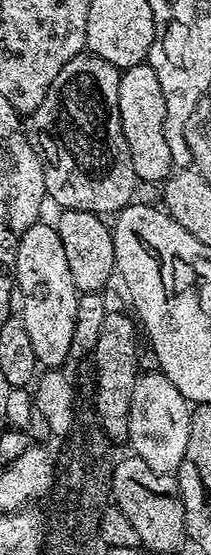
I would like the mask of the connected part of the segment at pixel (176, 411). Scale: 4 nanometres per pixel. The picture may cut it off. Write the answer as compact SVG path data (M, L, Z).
M146 370L136 382L132 397L131 420L128 422L128 444L133 455L140 457L152 470L177 473L184 462L184 450L188 450L188 430L192 422L192 402L168 382L161 370Z

